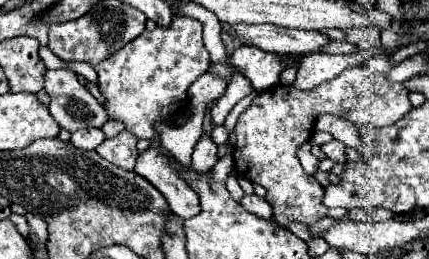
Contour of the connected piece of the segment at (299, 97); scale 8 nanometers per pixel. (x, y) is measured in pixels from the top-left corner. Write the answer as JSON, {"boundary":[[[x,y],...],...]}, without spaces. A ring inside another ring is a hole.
{"boundary":[[[363,65],[345,69],[331,81],[317,85],[313,91],[301,91],[291,85],[275,85],[253,99],[253,103],[241,113],[235,125],[235,171],[259,183],[267,189],[267,203],[273,207],[275,221],[287,225],[291,221],[301,221],[305,225],[315,223],[325,217],[327,207],[323,207],[323,187],[313,175],[307,175],[295,157],[299,145],[309,141],[313,125],[321,113],[345,115],[351,123],[385,127],[399,121],[409,109],[407,89],[401,83],[389,81],[385,75],[369,71]]]}

